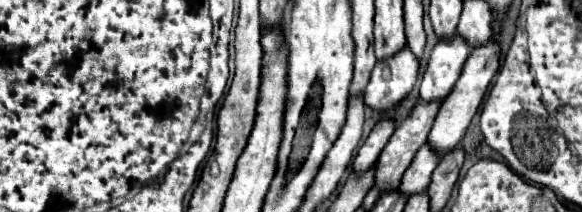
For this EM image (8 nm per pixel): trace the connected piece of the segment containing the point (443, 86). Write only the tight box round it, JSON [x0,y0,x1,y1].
[420,33,470,101]

